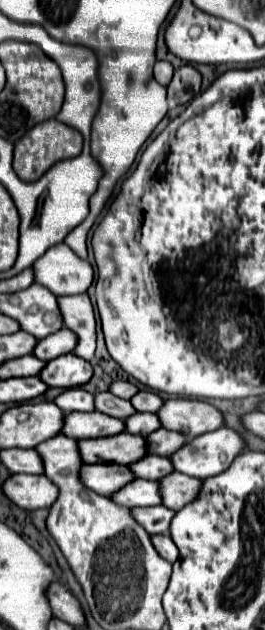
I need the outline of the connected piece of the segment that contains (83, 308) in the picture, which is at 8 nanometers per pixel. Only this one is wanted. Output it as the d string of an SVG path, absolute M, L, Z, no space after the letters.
M87 293L57 297L57 303L63 317L63 327L77 335L77 347L73 353L85 361L91 361L95 353L95 317Z

